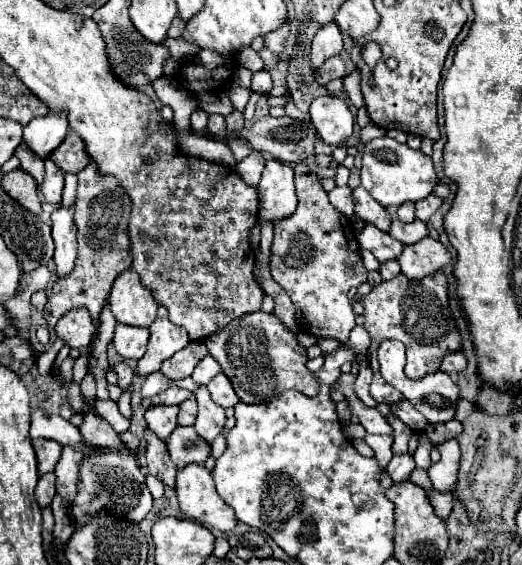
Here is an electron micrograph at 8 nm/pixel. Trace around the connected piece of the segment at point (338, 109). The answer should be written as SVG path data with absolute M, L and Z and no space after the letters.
M320 96L310 104L310 118L316 134L326 142L340 146L352 134L354 116L348 102L336 96Z

